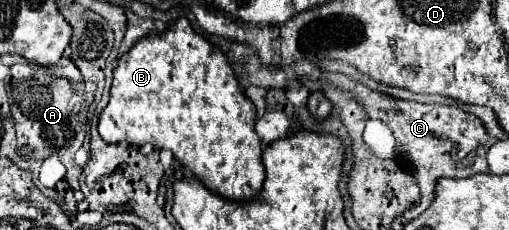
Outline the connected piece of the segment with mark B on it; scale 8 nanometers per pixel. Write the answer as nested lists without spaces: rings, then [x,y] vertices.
[[[179,18],[165,34],[141,38],[127,54],[121,56],[113,72],[111,100],[99,116],[99,134],[107,144],[153,142],[155,148],[171,150],[197,180],[213,194],[233,202],[253,202],[261,196],[265,168],[261,164],[261,142],[255,134],[255,108],[241,92],[239,82],[225,54],[209,40],[193,32],[187,18]]]

